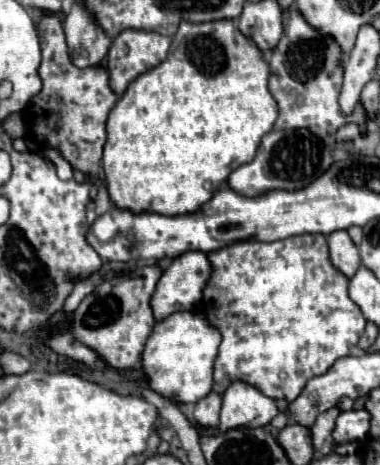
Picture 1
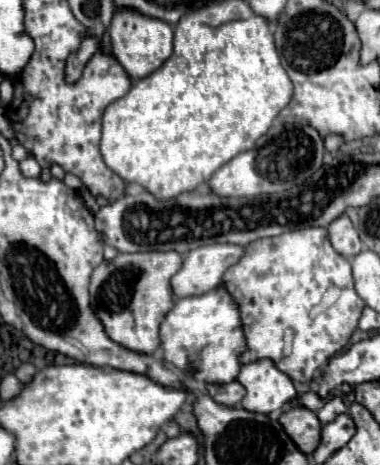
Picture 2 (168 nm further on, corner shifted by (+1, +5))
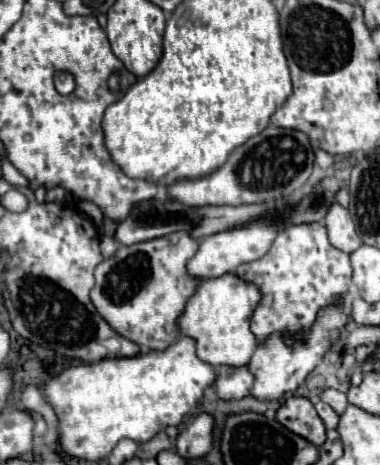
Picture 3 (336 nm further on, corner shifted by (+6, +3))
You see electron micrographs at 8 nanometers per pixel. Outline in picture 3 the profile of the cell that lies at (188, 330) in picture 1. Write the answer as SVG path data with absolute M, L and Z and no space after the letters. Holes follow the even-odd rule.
M227 272L217 278L203 280L197 294L189 298L185 312L179 320L179 330L185 336L193 336L197 342L197 356L213 366L233 364L245 366L257 348L257 338L251 332L251 316L261 302L261 292L253 282L239 278L235 272Z

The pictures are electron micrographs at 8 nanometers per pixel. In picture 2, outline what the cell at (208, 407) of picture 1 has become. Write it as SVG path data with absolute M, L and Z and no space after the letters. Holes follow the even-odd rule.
M230 382L230 384L222 384L222 386L216 386L216 384L208 384L206 386L210 398L222 406L236 406L242 396L244 396L244 390L238 382Z

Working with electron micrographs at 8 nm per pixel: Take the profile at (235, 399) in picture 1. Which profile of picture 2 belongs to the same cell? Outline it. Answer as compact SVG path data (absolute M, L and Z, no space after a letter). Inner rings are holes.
M258 360L242 366L236 382L240 382L246 390L240 404L250 412L270 414L296 396L292 380L270 360Z

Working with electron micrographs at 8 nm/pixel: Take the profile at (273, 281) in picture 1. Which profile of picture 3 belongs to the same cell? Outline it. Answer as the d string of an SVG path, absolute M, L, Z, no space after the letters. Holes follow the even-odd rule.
M321 222L287 226L261 260L241 264L235 272L243 280L249 280L261 288L263 300L257 306L257 312L253 312L251 320L253 334L259 342L275 330L295 332L309 328L309 324L313 324L317 318L319 308L347 296L353 274L349 254L331 246L327 228Z

